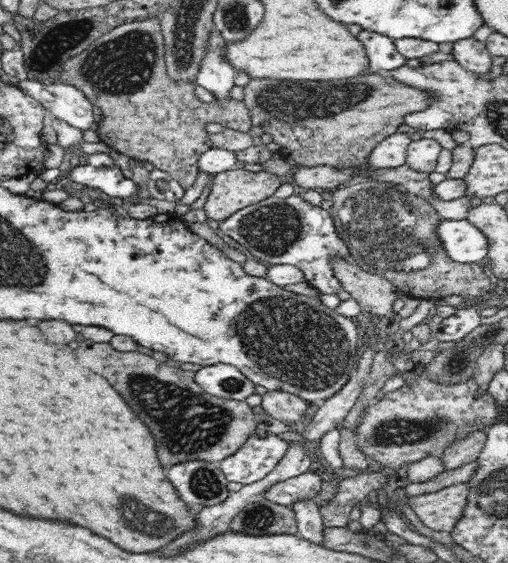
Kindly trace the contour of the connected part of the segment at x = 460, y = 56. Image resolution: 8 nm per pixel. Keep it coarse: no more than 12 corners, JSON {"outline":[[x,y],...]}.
{"outline":[[473,38],[456,41],[454,58],[464,69],[485,76],[492,57]]}

